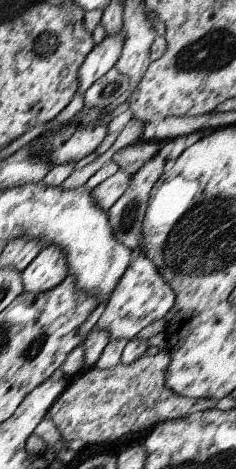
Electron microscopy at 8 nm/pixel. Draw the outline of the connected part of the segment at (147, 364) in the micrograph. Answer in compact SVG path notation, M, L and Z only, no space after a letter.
M164 348L157 354L145 354L130 365L119 361L114 367L100 369L99 367L87 368L76 378L69 379L64 391L56 398L53 406L46 414L60 430L65 440L79 439L86 445L111 443L127 434L145 432L154 428L159 423L180 419L196 412L203 412L215 405L213 399L194 399L173 393L165 386L165 375L170 363L168 349Z

